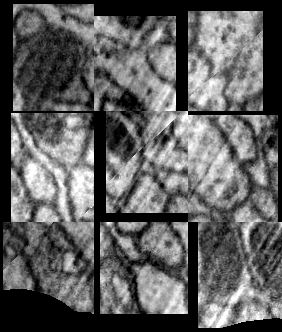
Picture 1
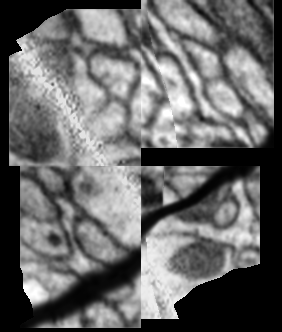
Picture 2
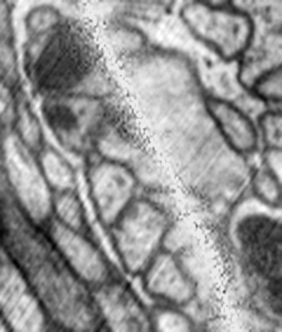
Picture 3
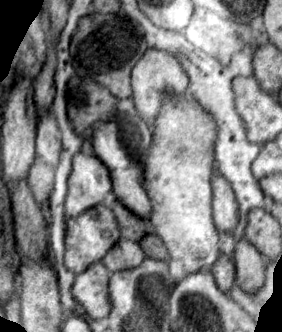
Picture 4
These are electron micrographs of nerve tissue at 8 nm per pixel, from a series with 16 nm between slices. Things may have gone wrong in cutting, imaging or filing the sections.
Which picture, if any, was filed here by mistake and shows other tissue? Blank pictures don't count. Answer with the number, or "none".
none

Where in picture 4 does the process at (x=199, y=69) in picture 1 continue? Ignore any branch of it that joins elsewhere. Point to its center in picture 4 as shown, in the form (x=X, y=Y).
(x=265, y=119)

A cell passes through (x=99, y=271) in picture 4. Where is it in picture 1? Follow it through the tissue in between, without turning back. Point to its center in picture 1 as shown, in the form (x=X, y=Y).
(x=159, y=240)

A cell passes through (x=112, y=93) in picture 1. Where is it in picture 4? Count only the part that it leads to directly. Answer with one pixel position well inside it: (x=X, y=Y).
(x=155, y=72)

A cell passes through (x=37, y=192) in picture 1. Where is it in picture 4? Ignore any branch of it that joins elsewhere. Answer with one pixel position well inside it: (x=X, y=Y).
(x=49, y=149)

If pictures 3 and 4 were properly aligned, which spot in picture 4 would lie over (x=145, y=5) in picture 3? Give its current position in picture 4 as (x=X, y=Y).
(x=204, y=56)

